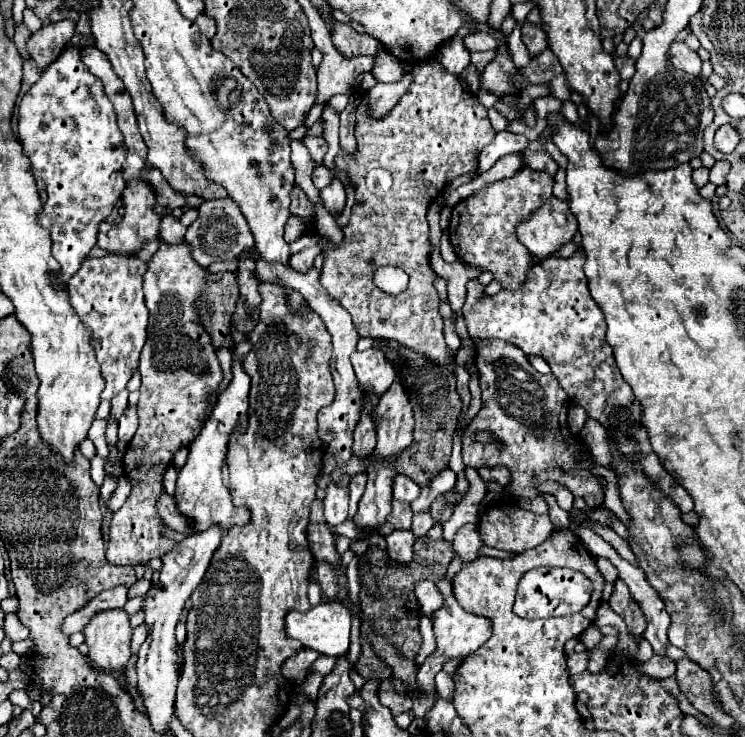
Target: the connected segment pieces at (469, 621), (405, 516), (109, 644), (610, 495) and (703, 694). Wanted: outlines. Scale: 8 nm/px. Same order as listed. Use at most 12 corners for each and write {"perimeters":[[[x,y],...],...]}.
{"perimeters":[[[443,576],[445,602],[431,614],[437,650],[419,666],[415,718],[433,706],[443,664],[473,654],[491,620],[459,608]],[[391,502],[391,522],[397,530],[409,530],[413,512],[407,502]],[[125,610],[97,612],[83,628],[89,658],[121,670],[131,658]],[[593,460],[593,475],[607,480],[605,508],[615,512],[623,524],[629,522],[629,514],[621,506],[617,476],[609,468]],[[687,658],[677,664],[677,684],[703,712],[711,700],[711,678]]]}

